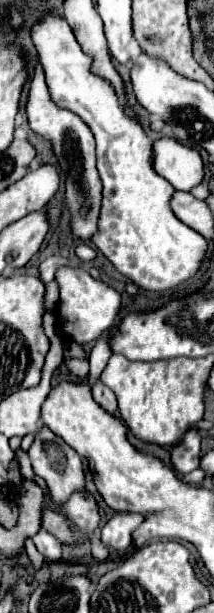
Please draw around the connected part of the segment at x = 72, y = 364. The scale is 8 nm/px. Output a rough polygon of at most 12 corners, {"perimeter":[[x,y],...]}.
{"perimeter":[[84,359],[64,360],[68,370],[79,380],[89,376],[89,363]]}

